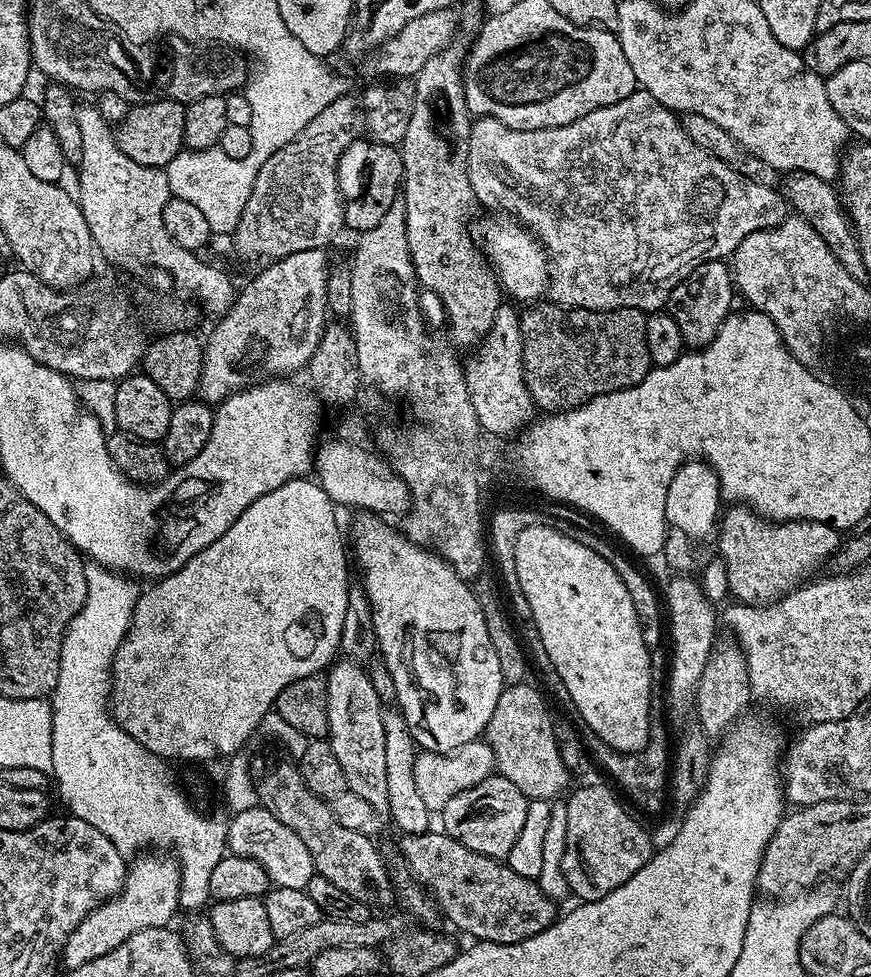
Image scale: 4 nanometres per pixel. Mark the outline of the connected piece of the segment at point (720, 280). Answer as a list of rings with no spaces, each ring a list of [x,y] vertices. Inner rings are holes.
[[[701,260],[689,268],[686,278],[674,286],[668,295],[666,311],[672,315],[674,322],[682,329],[682,338],[689,349],[704,348],[720,333],[722,322],[733,311],[732,296],[734,285],[731,267],[724,260]]]

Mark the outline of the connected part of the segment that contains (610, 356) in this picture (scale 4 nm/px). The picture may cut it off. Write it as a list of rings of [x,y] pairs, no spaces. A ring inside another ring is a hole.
[[[536,302],[531,306],[525,307],[520,312],[520,329],[522,330],[522,366],[524,367],[524,377],[526,378],[526,386],[532,395],[532,403],[537,409],[543,410],[545,413],[553,412],[569,412],[571,408],[581,408],[582,405],[588,404],[594,398],[598,398],[602,394],[610,394],[617,392],[623,388],[634,386],[638,382],[642,382],[646,378],[646,374],[652,371],[654,365],[650,358],[650,350],[646,350],[646,322],[648,316],[639,312],[636,308],[615,308],[609,312],[595,312],[594,310],[586,310],[585,308],[567,309],[559,304],[551,302]]]

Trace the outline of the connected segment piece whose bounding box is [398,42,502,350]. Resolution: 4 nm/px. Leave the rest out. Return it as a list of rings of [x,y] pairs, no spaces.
[[[453,42],[443,48],[414,77],[414,95],[410,126],[406,126],[404,139],[400,141],[400,157],[404,167],[402,199],[406,210],[406,238],[410,246],[412,269],[416,272],[419,287],[429,288],[444,303],[448,315],[448,332],[460,348],[472,350],[487,337],[502,303],[500,277],[488,263],[477,241],[468,233],[468,223],[472,220],[472,204],[477,198],[472,193],[468,173],[468,151],[470,150],[470,130],[473,117],[466,106],[464,93],[465,45]]]

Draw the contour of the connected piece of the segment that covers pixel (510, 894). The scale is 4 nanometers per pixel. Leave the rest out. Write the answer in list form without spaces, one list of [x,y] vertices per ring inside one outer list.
[[[429,830],[417,836],[404,836],[400,852],[408,863],[411,879],[428,892],[435,901],[441,917],[448,919],[456,928],[461,928],[473,941],[489,940],[495,944],[522,942],[542,930],[546,930],[557,919],[557,905],[549,898],[539,884],[530,878],[522,878],[510,870],[507,863],[491,860],[489,856],[474,854],[460,842],[450,838],[443,830]]]

